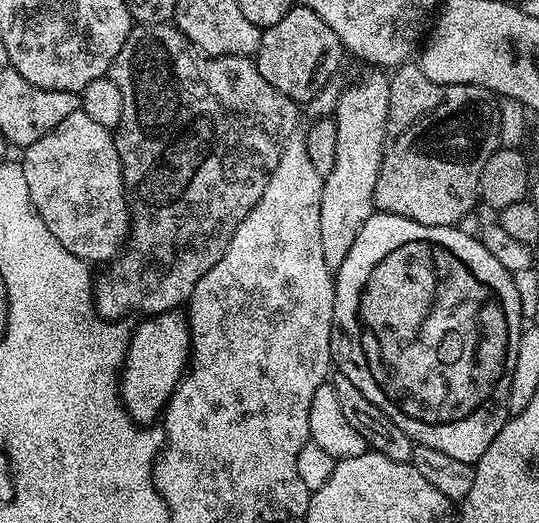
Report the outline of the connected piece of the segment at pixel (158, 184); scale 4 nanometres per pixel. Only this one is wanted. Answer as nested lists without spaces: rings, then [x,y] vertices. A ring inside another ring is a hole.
[[[140,23],[132,26],[125,45],[121,45],[121,53],[117,53],[117,57],[111,62],[109,77],[115,82],[117,89],[121,89],[121,101],[125,101],[121,121],[118,127],[114,128],[113,134],[119,160],[123,166],[123,192],[127,194],[127,211],[131,215],[131,229],[125,246],[114,259],[110,260],[109,265],[100,270],[104,270],[100,275],[98,272],[94,276],[93,282],[95,312],[102,319],[119,321],[127,317],[130,311],[144,311],[142,313],[144,316],[154,317],[166,311],[182,308],[190,300],[197,281],[201,281],[201,277],[205,277],[205,273],[209,273],[209,269],[213,269],[213,265],[221,261],[237,225],[241,225],[241,221],[249,217],[253,205],[261,201],[261,193],[265,193],[265,185],[269,185],[269,177],[273,173],[271,163],[243,163],[243,147],[239,147],[239,143],[243,143],[243,103],[247,103],[247,107],[255,107],[255,111],[263,115],[263,123],[267,123],[267,103],[271,103],[271,115],[279,115],[279,111],[275,111],[279,103],[275,103],[275,95],[271,95],[273,85],[269,85],[269,81],[265,81],[265,77],[261,77],[261,73],[256,69],[254,58],[246,55],[208,57],[200,53],[180,33],[178,27],[171,23],[154,23],[153,25]]]

